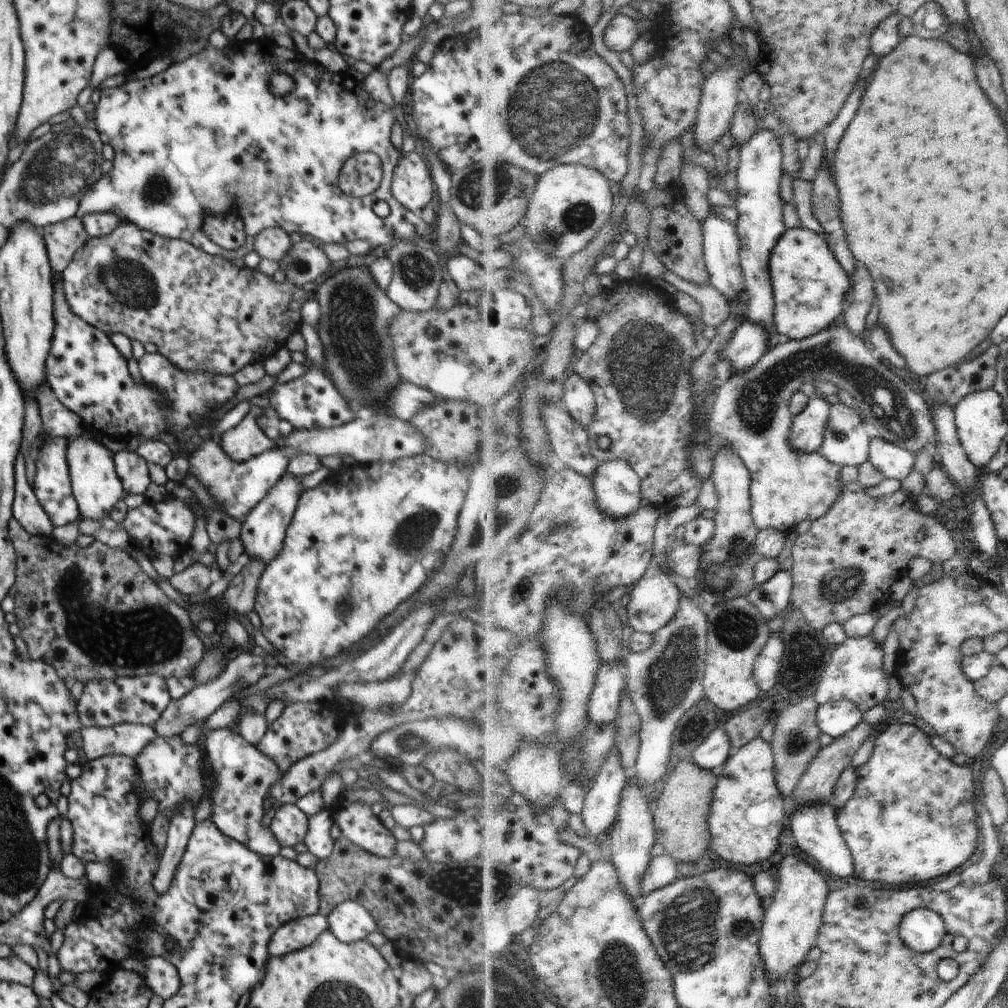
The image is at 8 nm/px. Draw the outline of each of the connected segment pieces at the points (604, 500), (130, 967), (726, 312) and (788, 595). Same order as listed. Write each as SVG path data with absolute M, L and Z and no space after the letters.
M618 459L602 465L596 490L601 511L607 517L623 519L642 508L643 480L628 461Z
M126 957L121 960L120 970L139 972L153 994L164 1000L178 992L180 980L177 968L164 957Z
M668 271L664 276L670 284L678 287L679 291L695 296L703 306L703 317L708 326L720 328L733 315L733 308L727 296L720 292L714 285L703 287L702 285L688 282L680 275Z
M780 571L766 584L757 586L748 598L758 605L768 620L774 620L790 606L790 602L793 602L794 587L794 575L787 571Z

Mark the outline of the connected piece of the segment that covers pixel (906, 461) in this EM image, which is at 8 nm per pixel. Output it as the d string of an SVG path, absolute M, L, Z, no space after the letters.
M876 437L871 447L872 464L884 472L887 478L903 481L908 478L918 462L917 456L908 449Z

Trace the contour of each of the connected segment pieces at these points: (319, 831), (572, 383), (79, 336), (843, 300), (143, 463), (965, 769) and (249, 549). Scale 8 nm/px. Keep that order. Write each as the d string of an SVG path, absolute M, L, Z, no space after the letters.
M322 810L309 817L308 828L303 842L308 850L319 859L332 854L334 843L337 841L331 835L334 823L328 810Z
M578 373L568 379L564 405L584 429L589 429L594 424L597 415L597 393L586 378Z
M53 280L53 313L54 313L54 334L52 337L51 349L46 359L47 384L57 396L58 400L74 414L77 414L84 427L92 434L109 436L128 441L132 437L146 436L150 438L162 433L165 430L165 418L169 413L163 404L161 394L150 385L142 382L137 384L127 369L127 360L122 353L112 344L109 336L88 324L82 317L79 317L72 310L66 300L63 284Z
M795 227L780 239L771 258L771 275L777 300L776 322L785 339L807 339L834 325L849 303L853 280L823 234Z
M122 451L114 454L114 466L118 478L123 484L125 494L145 494L152 483L149 463L134 451Z
M898 722L892 724L876 741L877 750L874 753L873 759L858 771L860 780L858 780L855 797L852 798L844 809L838 809L841 829L845 833L846 840L853 850L856 860L857 871L855 874L865 880L879 880L880 882L890 884L920 884L920 882L928 882L928 880L934 880L934 878L950 874L952 870L956 870L960 864L964 864L974 854L974 848L978 844L978 826L974 822L976 820L976 812L974 812L974 806L972 806L974 772L972 772L970 763L964 763L963 765L956 764L951 758L938 754L934 750L934 746L932 746L932 742L926 732L916 726L915 723Z
M286 474L273 486L268 494L242 519L240 538L245 548L244 559L260 559L265 566L280 552L285 532L294 516L303 490L300 476Z

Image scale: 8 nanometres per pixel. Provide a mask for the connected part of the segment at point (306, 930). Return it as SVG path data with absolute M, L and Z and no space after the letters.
M316 913L283 924L269 940L268 952L272 957L284 956L310 946L329 928L327 917Z

